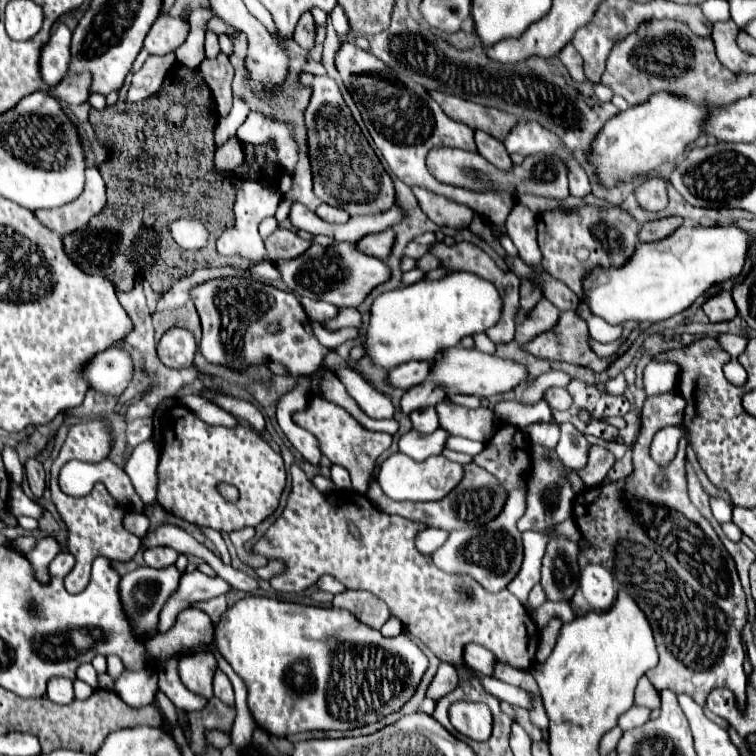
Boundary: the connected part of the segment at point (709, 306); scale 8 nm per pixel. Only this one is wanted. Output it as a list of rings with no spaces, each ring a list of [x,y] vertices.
[[[721,290],[715,296],[711,296],[705,304],[703,304],[705,314],[709,316],[711,322],[723,322],[723,320],[731,320],[737,314],[735,302],[731,298],[729,290]]]

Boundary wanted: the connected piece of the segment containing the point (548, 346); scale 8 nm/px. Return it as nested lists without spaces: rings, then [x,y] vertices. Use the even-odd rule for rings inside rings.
[[[573,310],[563,312],[557,326],[559,326],[559,338],[555,338],[555,334],[551,332],[543,332],[535,336],[527,346],[523,346],[523,350],[537,358],[579,364],[595,372],[603,372],[615,360],[615,356],[599,358],[593,352],[593,348],[589,346],[587,324]]]

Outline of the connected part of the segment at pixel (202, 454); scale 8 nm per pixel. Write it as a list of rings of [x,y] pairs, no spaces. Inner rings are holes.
[[[173,406],[173,436],[175,440],[163,440],[161,452],[159,452],[159,466],[157,466],[157,502],[171,514],[193,522],[197,526],[215,528],[219,532],[233,532],[247,526],[261,524],[267,516],[275,512],[279,506],[281,490],[286,483],[286,470],[281,455],[263,440],[261,434],[257,434],[247,424],[239,424],[235,428],[223,428],[223,426],[209,426],[203,420],[199,420],[191,410],[183,406]],[[227,482],[239,488],[241,498],[231,504],[225,502],[217,494],[217,484]]]

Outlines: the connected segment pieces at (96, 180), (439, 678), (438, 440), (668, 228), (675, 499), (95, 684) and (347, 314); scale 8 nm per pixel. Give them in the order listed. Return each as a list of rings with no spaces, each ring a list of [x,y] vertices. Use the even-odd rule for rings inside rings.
[[[97,168],[85,170],[85,188],[69,204],[49,210],[35,210],[35,216],[43,226],[59,236],[71,234],[87,226],[87,222],[105,206],[105,184]]]
[[[441,664],[439,670],[437,670],[437,676],[433,678],[429,690],[427,690],[427,696],[433,698],[433,700],[439,700],[443,694],[449,694],[453,692],[455,688],[459,686],[459,674],[453,666],[449,664]]]
[[[437,428],[433,434],[419,434],[417,430],[409,430],[407,434],[401,436],[399,450],[403,454],[407,454],[409,458],[419,462],[419,460],[425,460],[429,456],[441,454],[447,436],[449,434],[443,428]]]
[[[669,216],[661,218],[661,220],[645,222],[645,224],[639,228],[639,240],[641,240],[641,242],[653,242],[653,240],[665,238],[665,236],[672,234],[681,222],[683,222],[683,218],[679,216]]]
[[[667,392],[661,396],[647,398],[643,404],[641,414],[641,430],[637,442],[633,444],[633,476],[639,480],[635,488],[629,488],[627,482],[617,480],[609,484],[601,484],[597,488],[587,488],[577,494],[573,504],[575,522],[587,542],[585,548],[579,550],[579,566],[585,562],[595,562],[613,574],[615,582],[635,598],[643,614],[647,616],[649,624],[653,624],[653,634],[659,652],[659,664],[647,672],[651,684],[661,692],[665,688],[673,690],[675,694],[689,694],[699,706],[705,706],[705,698],[713,688],[729,688],[735,694],[737,708],[743,710],[747,704],[747,676],[743,670],[743,646],[741,646],[741,630],[747,622],[747,606],[745,606],[745,592],[741,588],[735,564],[727,550],[723,548],[721,540],[717,538],[711,524],[701,516],[701,512],[691,504],[685,486],[685,448],[687,440],[679,440],[679,448],[675,458],[659,466],[651,454],[649,446],[657,430],[679,424],[683,416],[683,398],[675,392]],[[615,520],[621,520],[617,526]]]
[[[83,664],[79,670],[77,670],[77,678],[87,682],[91,688],[99,688],[99,680],[97,680],[97,670],[91,666],[91,664]]]
[[[339,308],[339,314],[335,318],[323,322],[323,328],[327,328],[329,332],[335,332],[339,328],[359,326],[359,324],[361,324],[361,314],[357,312],[357,308]]]

